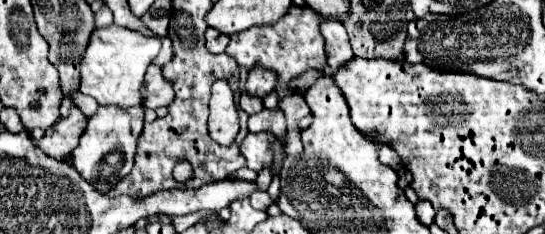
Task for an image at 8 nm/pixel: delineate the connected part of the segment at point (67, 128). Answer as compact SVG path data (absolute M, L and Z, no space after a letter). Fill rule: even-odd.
M63 98L61 102L61 118L55 126L45 130L45 136L35 142L39 150L43 150L49 158L63 162L69 152L79 144L79 138L87 126L87 118L83 112L73 104L71 98Z

